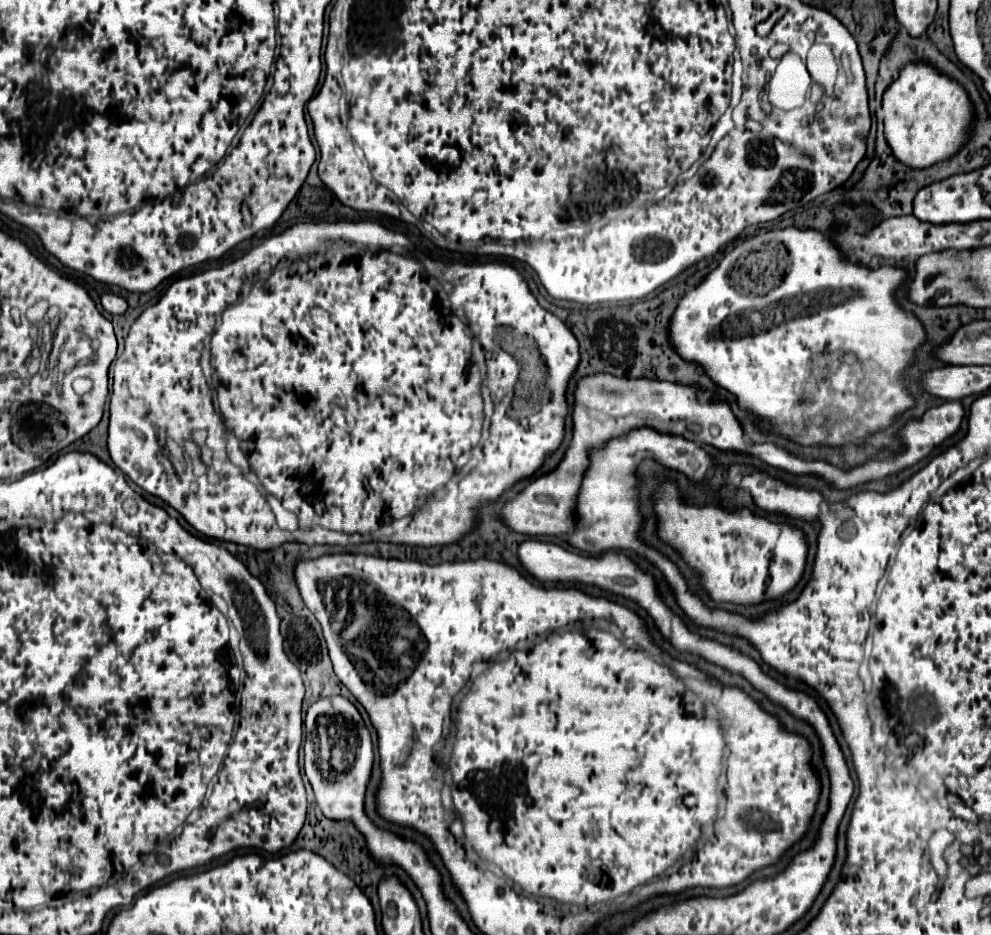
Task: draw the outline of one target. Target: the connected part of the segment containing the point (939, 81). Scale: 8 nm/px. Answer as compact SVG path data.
M925 62L907 64L899 78L883 96L885 136L893 154L911 168L927 168L937 160L945 160L957 144L965 144L965 132L973 124L973 110L967 92L959 92L959 84L937 72Z

